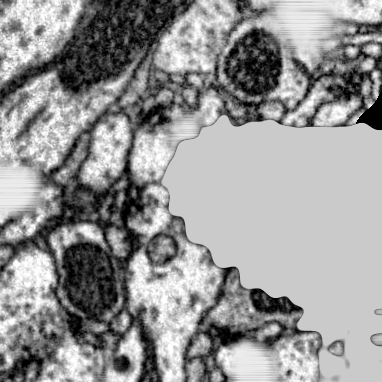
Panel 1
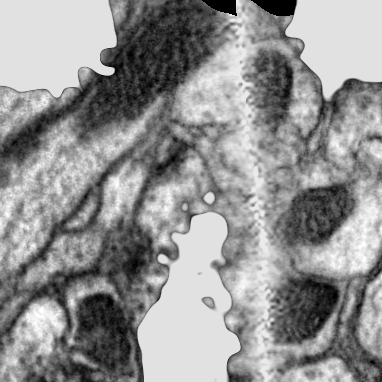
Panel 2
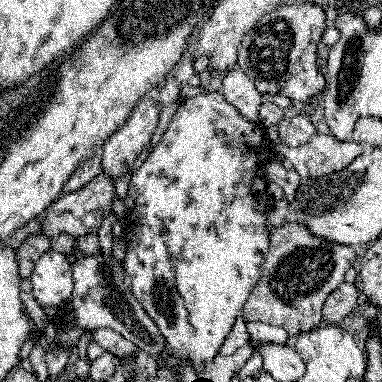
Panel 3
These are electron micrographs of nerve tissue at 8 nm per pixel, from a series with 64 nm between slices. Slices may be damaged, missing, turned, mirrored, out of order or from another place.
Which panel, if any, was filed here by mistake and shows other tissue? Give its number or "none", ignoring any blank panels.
none

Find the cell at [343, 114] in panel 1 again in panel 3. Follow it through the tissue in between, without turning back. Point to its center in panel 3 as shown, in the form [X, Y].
[362, 72]

